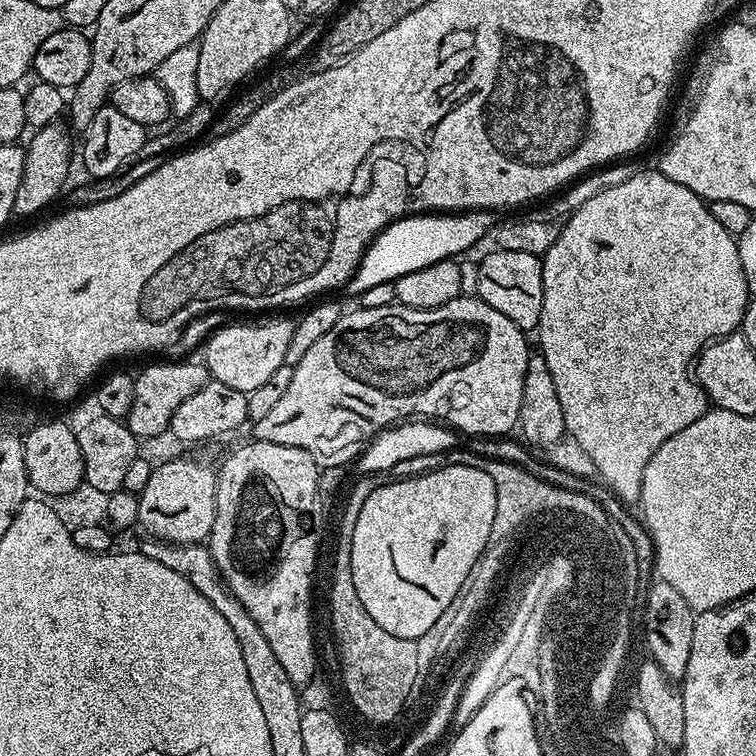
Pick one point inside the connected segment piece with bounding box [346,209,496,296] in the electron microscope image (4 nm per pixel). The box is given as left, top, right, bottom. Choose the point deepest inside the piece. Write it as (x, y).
(412, 243)

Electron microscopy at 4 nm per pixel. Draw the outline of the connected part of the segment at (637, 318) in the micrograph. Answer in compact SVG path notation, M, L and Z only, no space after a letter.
M641 170L634 177L618 186L611 186L595 194L588 202L571 213L572 217L564 224L564 229L556 232L556 240L550 250L542 257L544 266L544 297L542 298L542 318L538 335L540 335L539 355L544 357L546 366L550 366L550 378L554 378L554 390L558 390L558 402L562 402L564 431L582 450L592 463L595 475L601 476L608 483L608 488L624 504L635 505L642 490L642 474L654 458L654 454L678 430L686 430L693 422L698 422L702 414L710 411L708 395L694 375L694 361L714 340L731 336L741 327L744 311L748 308L748 279L742 270L738 254L737 237L731 236L714 218L711 207L686 186L670 182L659 170Z

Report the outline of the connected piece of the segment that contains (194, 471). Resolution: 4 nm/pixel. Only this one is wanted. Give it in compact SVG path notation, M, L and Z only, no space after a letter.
M176 456L165 464L157 463L150 474L150 482L140 491L138 502L139 527L148 531L149 537L170 544L198 544L207 541L210 530L214 526L214 510L216 509L216 474L217 469L203 464L200 460L187 460L184 456Z

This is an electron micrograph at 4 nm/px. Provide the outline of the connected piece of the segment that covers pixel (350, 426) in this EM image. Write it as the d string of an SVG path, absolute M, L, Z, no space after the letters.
M461 295L430 310L407 308L399 302L377 308L359 306L353 308L353 312L345 311L340 320L334 322L334 326L330 326L330 330L326 330L326 334L322 334L322 338L318 338L318 342L314 342L314 346L310 346L310 350L306 350L306 354L302 354L302 358L292 369L290 386L287 388L286 394L282 394L282 398L271 408L270 414L266 414L266 418L257 420L251 425L253 432L251 435L255 439L262 442L278 442L282 446L294 446L298 450L306 450L306 454L313 456L317 464L328 468L347 465L347 460L355 461L365 445L377 433L397 422L407 421L409 418L431 418L433 421L443 422L461 433L463 433L462 431L469 432L472 436L504 436L511 428L515 429L519 425L522 382L526 378L530 349L528 349L528 340L524 337L527 336L525 329L510 322L510 318L506 318L506 314L498 314L498 310L494 310L494 306L490 306L485 300L476 296Z

